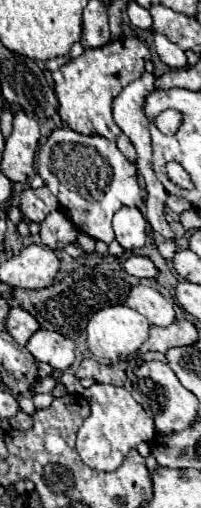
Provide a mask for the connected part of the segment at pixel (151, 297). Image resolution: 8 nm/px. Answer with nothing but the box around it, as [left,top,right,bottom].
[126,286,176,326]

